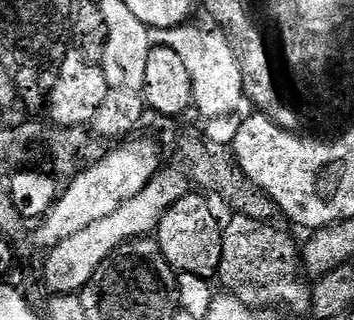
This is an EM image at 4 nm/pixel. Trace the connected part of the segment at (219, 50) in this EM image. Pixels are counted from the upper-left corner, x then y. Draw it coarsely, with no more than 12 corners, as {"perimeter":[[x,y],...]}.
{"perimeter":[[217,27],[155,30],[195,79],[195,110],[208,119],[243,104],[243,76]]}

